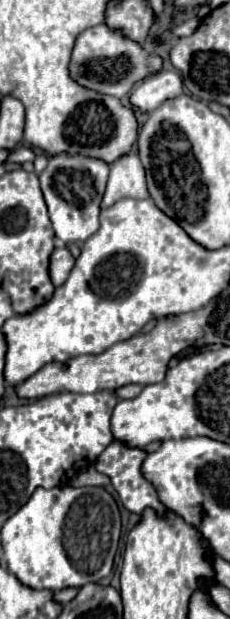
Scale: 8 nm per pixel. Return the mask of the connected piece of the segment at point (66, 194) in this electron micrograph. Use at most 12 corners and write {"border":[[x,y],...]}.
{"border":[[49,157],[39,181],[59,241],[99,229],[109,165]]}

